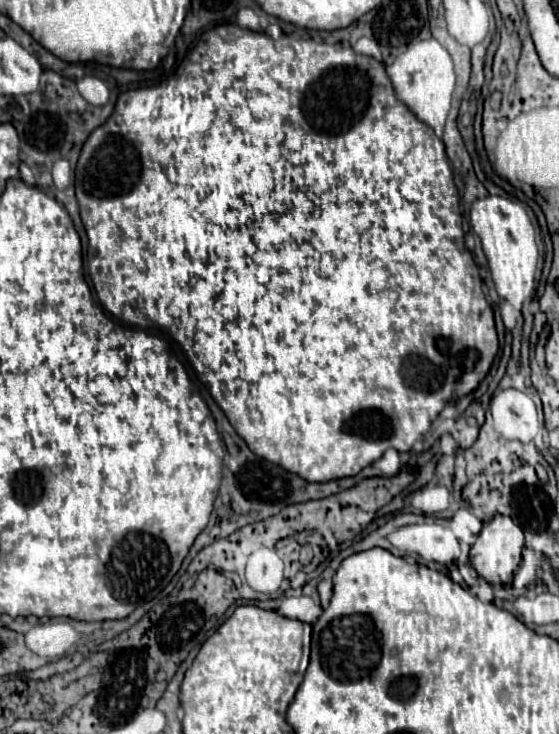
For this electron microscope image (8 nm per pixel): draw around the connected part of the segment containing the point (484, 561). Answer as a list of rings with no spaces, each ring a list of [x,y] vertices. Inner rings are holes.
[[[495,515],[489,523],[483,525],[481,533],[477,535],[477,541],[471,545],[469,561],[473,563],[479,577],[483,577],[489,585],[495,583],[509,583],[513,579],[515,569],[521,563],[521,551],[523,551],[523,531],[511,521],[511,517]]]

